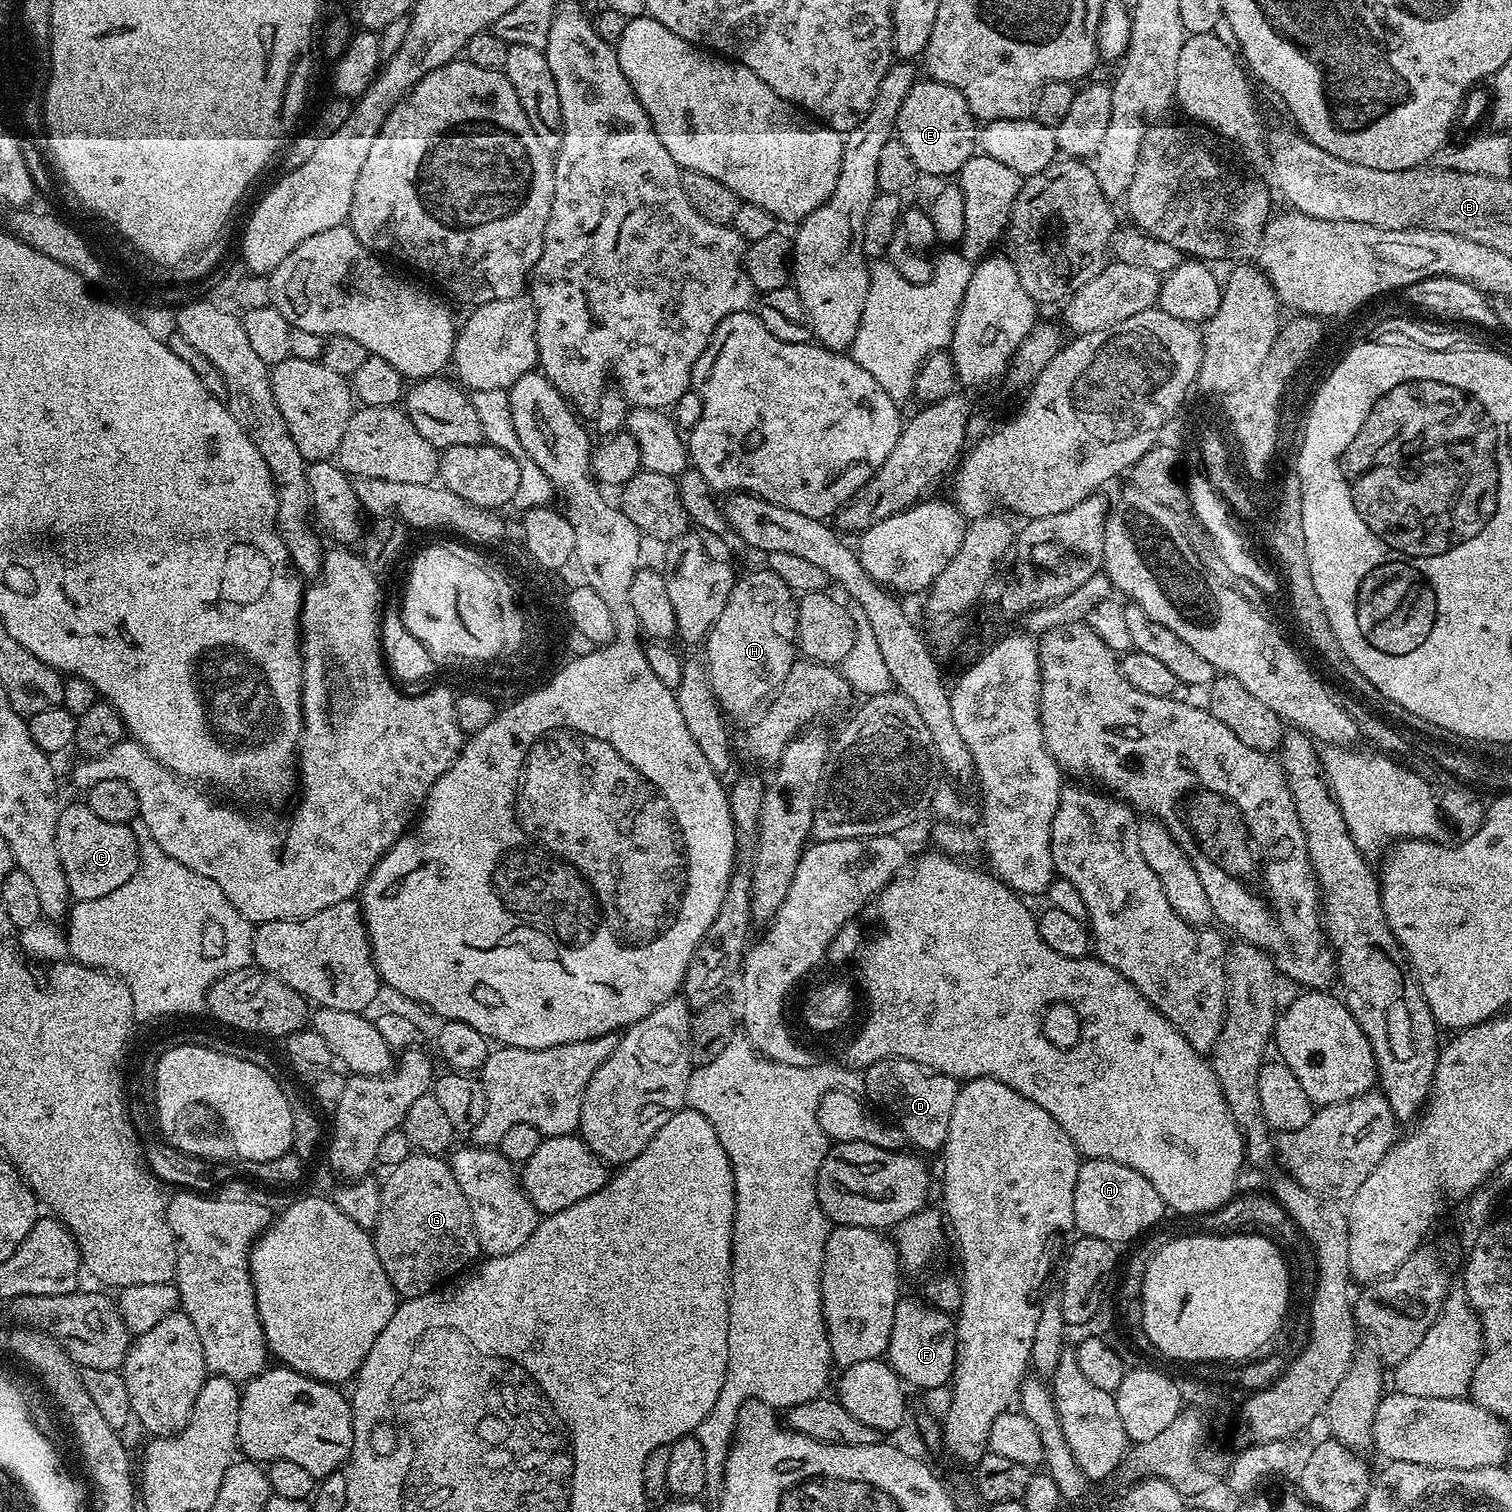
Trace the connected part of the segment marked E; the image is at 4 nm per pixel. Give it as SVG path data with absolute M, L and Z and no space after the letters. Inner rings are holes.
M931 78L917 79L906 94L902 110L896 119L895 135L906 146L910 158L914 158L917 173L928 176L952 176L971 156L978 152L978 121L973 116L966 98L954 86Z

